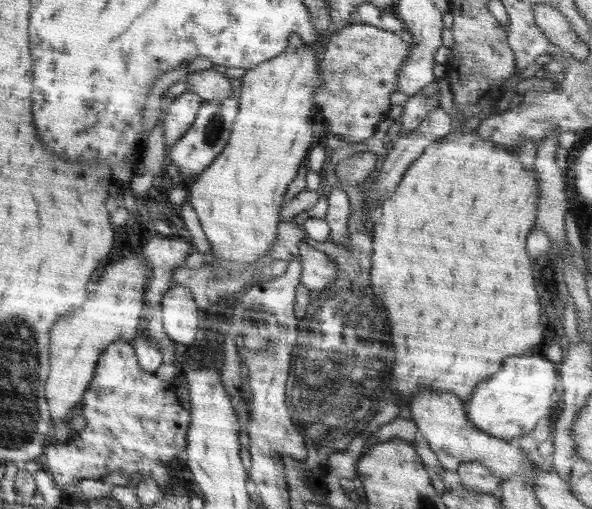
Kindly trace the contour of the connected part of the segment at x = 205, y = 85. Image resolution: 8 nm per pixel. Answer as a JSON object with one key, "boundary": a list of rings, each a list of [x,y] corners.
{"boundary":[[[215,69],[187,73],[187,90],[206,100],[225,100],[233,93],[229,77]]]}

